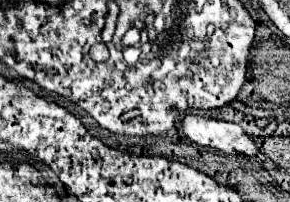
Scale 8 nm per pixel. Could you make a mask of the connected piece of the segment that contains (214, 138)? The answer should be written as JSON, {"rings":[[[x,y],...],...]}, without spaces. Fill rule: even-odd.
{"rings":[[[185,116],[183,132],[197,146],[209,146],[221,152],[239,152],[239,154],[259,154],[259,146],[249,134],[243,132],[239,124],[205,118],[205,116]]]}

